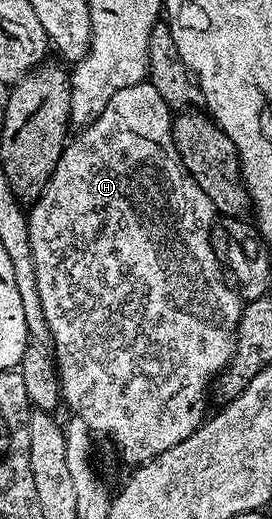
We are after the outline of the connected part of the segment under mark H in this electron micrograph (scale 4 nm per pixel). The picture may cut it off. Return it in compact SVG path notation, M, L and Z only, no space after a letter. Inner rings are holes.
M142 82L142 83L140 83L140 84L136 84L136 85L135 85L135 86L127 86L127 90L119 90L119 94L111 94L111 98L110 98L110 99L109 99L109 101L108 101L108 102L107 102L107 106L103 106L103 110L102 110L102 111L101 111L101 113L99 113L99 115L97 115L97 117L95 117L95 119L94 119L94 120L93 120L93 121L92 121L92 122L90 122L90 123L89 123L89 124L86 124L86 125L84 125L84 127L82 127L82 128L81 128L81 129L80 129L80 131L78 131L78 132L81 132L81 133L79 133L79 134L78 134L78 136L77 136L77 137L75 137L75 136L76 136L76 135L74 135L74 136L73 136L73 137L72 137L72 139L70 139L70 140L69 140L69 141L68 141L68 143L66 143L66 145L65 145L65 153L63 153L63 154L62 154L62 155L61 155L61 157L60 157L60 158L59 158L59 162L58 162L58 163L57 163L57 165L56 165L56 166L55 166L55 170L54 170L54 171L53 171L53 173L52 173L52 174L51 174L51 178L50 178L50 179L49 179L49 180L48 180L48 182L47 182L47 183L45 183L45 189L44 189L44 190L43 190L43 191L41 191L41 197L39 197L39 199L38 199L38 200L35 200L35 201L32 201L32 204L31 204L31 207L30 207L30 208L29 208L29 209L28 209L28 212L27 212L27 215L28 215L28 217L29 217L29 241L30 241L30 242L31 242L31 250L32 250L32 251L33 251L33 257L34 257L34 258L35 258L35 278L36 278L36 279L37 279L37 285L38 285L38 286L39 286L39 302L43 302L43 318L47 318L47 326L48 326L48 327L49 327L49 340L50 340L50 341L51 341L51 345L52 345L52 344L53 344L53 350L52 350L52 348L51 348L51 356L52 356L52 358L53 358L53 360L54 360L54 361L55 361L55 365L56 365L56 371L57 371L57 378L58 378L58 380L60 380L60 382L61 382L61 399L62 399L62 401L63 401L63 404L64 404L64 407L66 407L66 406L67 406L67 407L69 407L69 408L70 408L70 409L69 409L69 410L68 410L68 411L69 411L69 412L70 412L70 413L72 413L72 415L74 415L74 416L78 416L78 417L79 417L79 418L83 418L83 422L87 422L87 426L88 426L88 427L89 427L89 430L90 430L90 432L92 432L92 433L94 433L94 434L100 434L100 432L102 432L102 434L103 434L103 435L105 435L105 436L110 436L110 438L111 438L111 439L113 439L113 440L114 440L114 442L115 442L115 443L117 443L117 444L118 444L118 446L119 446L119 447L121 447L121 456L122 456L122 458L123 458L123 459L125 459L125 460L126 460L126 462L127 462L127 463L129 463L129 464L131 464L131 465L130 465L130 466L138 466L138 465L141 465L141 464L145 464L145 463L147 463L147 462L148 462L148 461L149 461L149 460L151 460L151 459L153 459L153 458L155 458L155 457L156 457L156 456L157 456L157 455L159 455L159 454L161 454L161 453L163 453L163 452L164 452L164 451L165 451L165 450L169 450L169 449L171 449L171 446L176 446L176 445L178 445L178 444L179 444L179 442L182 442L182 441L183 441L183 439L185 439L185 438L187 438L187 437L188 437L188 436L189 436L189 435L191 435L191 434L192 434L192 432L193 432L193 431L195 431L195 430L196 430L196 429L197 429L197 428L198 428L198 427L200 427L200 425L201 425L201 424L202 424L202 423L203 423L203 417L204 417L204 416L205 416L205 415L206 415L206 412L205 412L205 391L207 391L207 390L208 390L208 388L209 388L209 391L210 391L210 388L211 388L211 385L212 385L212 384L213 384L213 383L214 383L214 381L216 381L216 379L217 379L217 377L218 377L218 376L220 376L220 375L221 375L221 371L223 371L223 369L224 369L224 368L225 368L225 367L226 367L226 366L227 366L227 365L229 365L229 360L230 360L230 358L231 358L231 357L233 357L233 351L234 351L234 350L235 350L235 346L236 346L236 345L237 345L237 338L236 338L236 334L237 334L237 323L238 323L238 322L239 322L239 318L240 318L240 317L241 317L241 310L242 310L242 307L243 307L243 301L242 301L242 299L241 299L241 297L240 297L240 296L238 296L238 294L237 294L237 290L236 290L236 288L234 288L234 287L233 287L233 285L232 285L232 283L230 283L230 281L229 281L229 280L228 280L228 279L227 279L227 277L226 277L226 275L225 275L225 273L224 273L224 271L223 271L223 269L222 269L222 267L221 267L221 264L220 264L220 263L219 263L219 261L218 261L218 260L217 260L217 259L216 259L216 258L215 258L215 250L211 250L211 230L212 230L212 229L213 229L213 222L214 222L214 219L215 219L215 209L214 209L214 207L213 207L213 203L212 203L212 202L211 202L211 198L207 198L207 194L203 194L203 190L199 190L199 186L198 186L198 185L197 185L197 183L196 183L196 182L195 182L195 178L191 178L191 174L190 174L190 173L189 173L189 172L188 172L188 171L187 171L187 169L185 169L185 167L184 167L184 166L183 166L183 162L182 162L182 161L181 161L181 159L180 159L180 158L179 158L179 154L178 154L178 153L177 153L177 151L176 151L176 150L175 150L175 142L174 142L174 141L173 141L173 117L174 117L174 113L173 113L173 112L172 112L172 111L171 111L171 110L170 110L170 108L169 108L169 107L168 107L168 106L167 106L167 102L163 102L163 97L162 97L162 96L160 96L160 94L159 94L159 90L155 90L155 86L151 86L151 85L150 85L150 84L148 84L148 83L147 83L147 82Z

